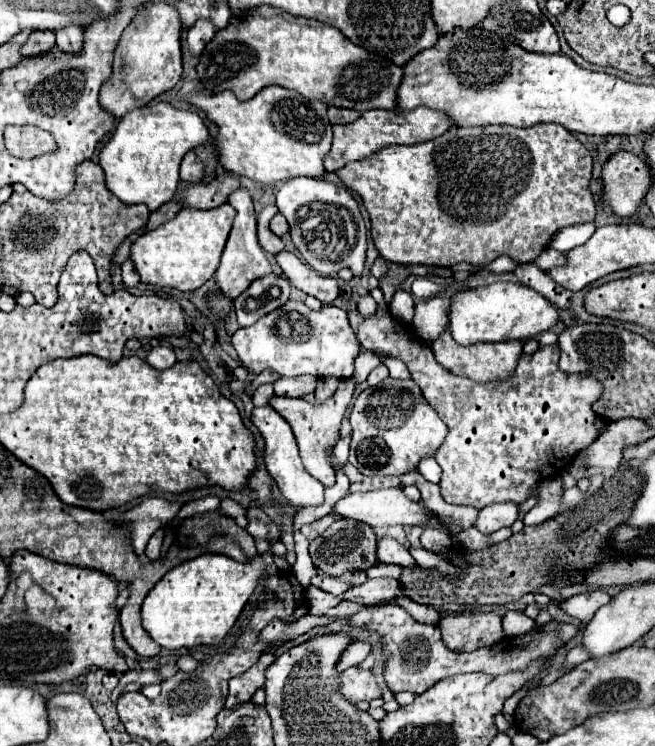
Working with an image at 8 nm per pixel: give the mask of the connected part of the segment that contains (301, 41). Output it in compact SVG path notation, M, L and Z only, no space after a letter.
M260 6L256 10L250 10L246 14L246 20L238 20L232 16L228 28L216 32L214 38L206 44L206 50L202 52L200 62L196 66L196 72L202 86L212 94L232 90L240 100L250 100L264 86L278 84L282 88L296 90L308 100L320 100L328 106L352 108L358 112L366 112L372 108L386 108L386 110L396 108L398 88L404 78L404 70L400 66L352 44L338 28L324 24L320 20L292 16L288 12L270 6Z

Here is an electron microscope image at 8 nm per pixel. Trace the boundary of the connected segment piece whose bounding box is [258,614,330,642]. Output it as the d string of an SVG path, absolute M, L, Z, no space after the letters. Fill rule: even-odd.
M306 614L304 618L296 620L296 622L282 622L278 618L274 618L268 626L264 626L258 634L260 640L266 640L266 642L276 642L276 640L292 640L304 632L308 632L310 628L314 626L324 626L330 618L326 616L310 616Z

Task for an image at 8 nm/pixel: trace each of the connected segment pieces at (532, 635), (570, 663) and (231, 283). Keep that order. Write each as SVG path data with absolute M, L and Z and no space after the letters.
M396 604L362 608L358 614L352 616L350 624L374 628L382 634L382 640L386 644L386 648L384 648L384 654L386 654L384 676L386 676L388 688L392 692L408 690L414 694L422 694L428 688L432 688L436 682L440 682L448 676L454 676L454 674L462 674L462 672L504 674L508 670L524 670L524 666L530 664L530 660L552 656L558 650L558 638L554 638L554 634L550 634L550 626L554 626L554 622L538 626L524 636L504 638L490 648L478 648L474 652L450 650L442 642L442 634L438 630L438 626L426 626L426 624L416 622L402 606L396 606Z
M574 646L574 648L566 654L566 660L564 660L564 664L562 664L560 668L564 668L564 670L568 672L568 670L576 668L578 664L582 664L582 662L586 662L586 660L588 660L586 650L582 650L582 646Z
M238 188L228 196L228 202L236 208L238 214L236 214L234 226L230 230L230 236L228 236L220 266L218 266L216 274L214 274L214 282L216 282L218 290L220 290L220 294L228 296L230 300L236 300L242 292L246 292L246 288L254 280L268 276L272 272L272 264L268 262L268 256L266 256L266 252L262 250L262 246L258 244L258 238L256 238L256 214L254 214L250 192L246 188Z

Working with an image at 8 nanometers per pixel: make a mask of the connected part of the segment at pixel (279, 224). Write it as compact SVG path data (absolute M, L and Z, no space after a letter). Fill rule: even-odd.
M276 214L276 216L272 218L272 222L270 222L270 230L272 230L276 236L284 236L284 234L288 232L288 222L286 222L286 218L284 218L282 214Z

